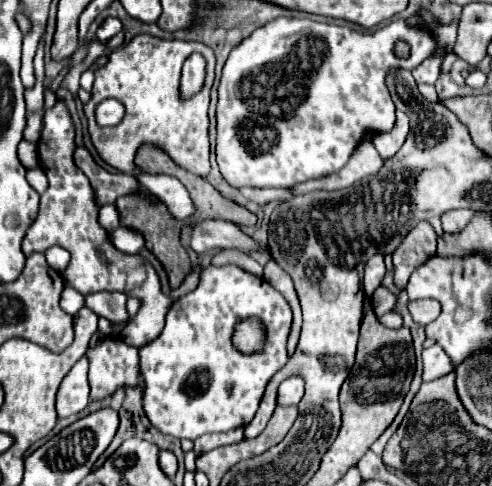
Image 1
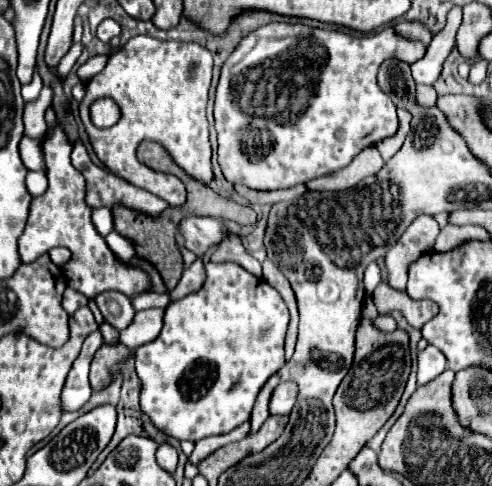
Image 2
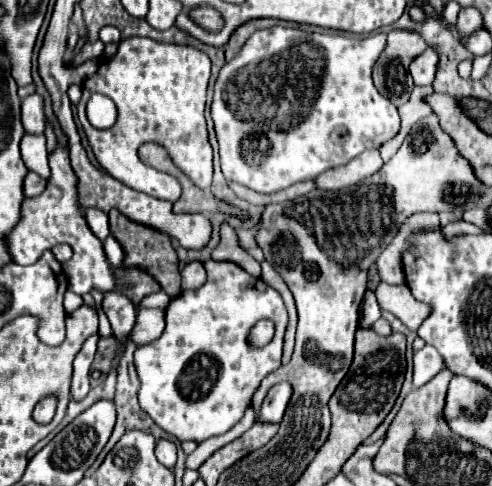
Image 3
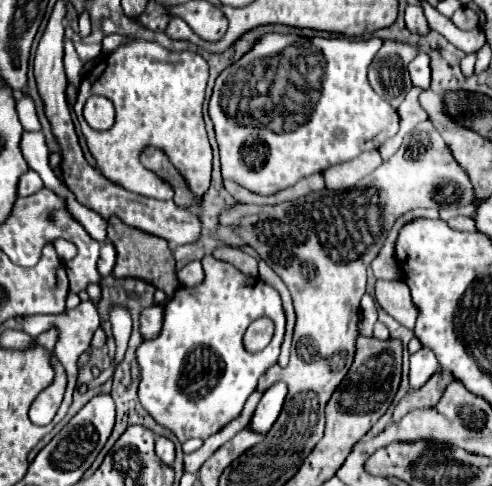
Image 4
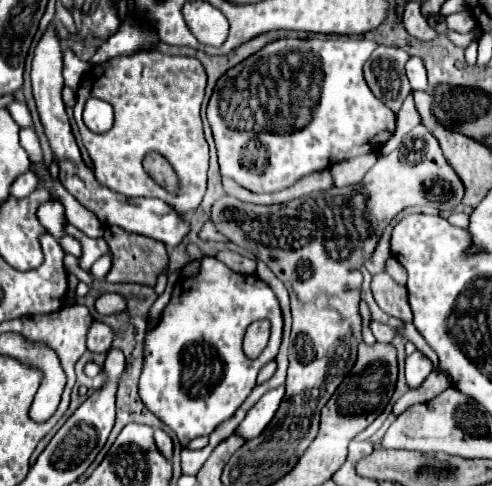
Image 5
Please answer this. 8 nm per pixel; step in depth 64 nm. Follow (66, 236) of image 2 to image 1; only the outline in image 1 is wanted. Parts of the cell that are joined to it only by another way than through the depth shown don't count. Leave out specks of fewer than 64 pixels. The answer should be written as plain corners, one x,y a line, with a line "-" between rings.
56,100
54,108
44,112
44,128
42,136
38,140
38,154
40,154
40,166
44,168
48,176
48,190
40,198
40,212
36,222
28,228
26,238
22,242
22,250
26,256
32,252
44,252
52,244
62,246
70,252
72,262
68,264
64,276
64,284
70,288
76,288
82,294
100,292
100,290
116,290
126,296
134,296
140,300
138,314
132,318
132,324
126,324
122,330
124,342
142,348
144,344
152,342
160,336
164,328
164,318
168,314
168,308
172,306
172,298
162,292
160,278
154,270
154,266
142,258
142,256
130,256
114,248
108,232
98,222
98,210
100,206
94,202
94,192
90,188
90,180
80,172
80,168
74,164
74,122
70,118
70,112
64,104
64,100

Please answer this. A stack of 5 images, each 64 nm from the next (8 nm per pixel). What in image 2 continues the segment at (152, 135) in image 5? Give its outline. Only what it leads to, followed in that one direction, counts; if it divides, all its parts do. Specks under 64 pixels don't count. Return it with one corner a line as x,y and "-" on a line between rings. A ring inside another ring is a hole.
134,36
116,50
106,68
90,80
90,90
80,102
81,121
90,137
96,156
114,174
126,178
128,182
160,196
170,206
186,204
186,188
174,176
154,172
140,164
136,158
136,148
142,140
154,140
164,144
166,152
176,160
196,180
208,184
212,180
210,164
210,140
208,140
208,120
206,102
208,88
212,80
212,54
206,48
192,48
192,44
174,40
162,41
150,36
-
196,66
194,72
190,68
-
98,98
112,98
120,110
122,118
112,128
99,129
91,121
89,107

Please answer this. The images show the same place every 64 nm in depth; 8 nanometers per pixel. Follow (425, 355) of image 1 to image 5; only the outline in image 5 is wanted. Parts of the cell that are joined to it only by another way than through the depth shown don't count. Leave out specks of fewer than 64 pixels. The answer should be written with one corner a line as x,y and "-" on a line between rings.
414,352
406,358
406,380
410,388
418,388
426,376
434,370
434,364
422,354
422,352

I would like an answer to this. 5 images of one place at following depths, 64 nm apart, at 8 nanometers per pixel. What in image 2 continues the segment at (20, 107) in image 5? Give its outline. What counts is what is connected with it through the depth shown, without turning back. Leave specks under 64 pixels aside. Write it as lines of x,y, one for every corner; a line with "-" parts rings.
46,86
40,94
40,98
36,102
28,102
26,108
24,108
24,134
28,138
44,138
48,126
46,126
46,120
44,120
44,112
48,108
48,104
52,102
52,88

